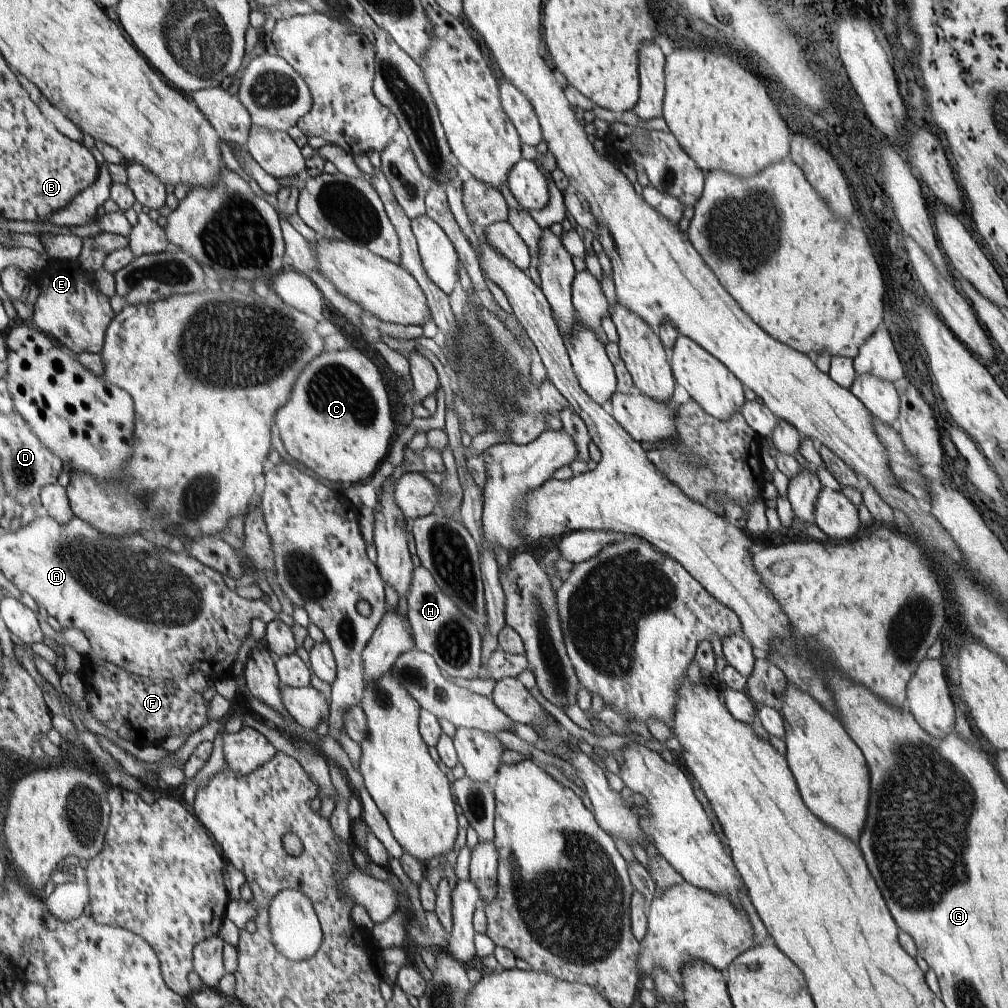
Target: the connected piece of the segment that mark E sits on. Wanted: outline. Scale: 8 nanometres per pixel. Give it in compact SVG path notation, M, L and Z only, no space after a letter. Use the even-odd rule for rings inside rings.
M51 260L37 277L40 293L30 323L74 354L100 353L109 322L115 317L110 298L93 285L92 274L78 262Z

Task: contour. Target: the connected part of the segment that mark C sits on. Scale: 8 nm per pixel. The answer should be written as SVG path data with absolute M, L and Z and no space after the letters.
M354 348L342 350L338 354L323 352L310 361L294 384L294 398L290 398L290 402L275 414L275 424L288 454L303 462L318 476L347 486L362 482L374 474L387 459L396 438L392 404L380 371L370 357Z

